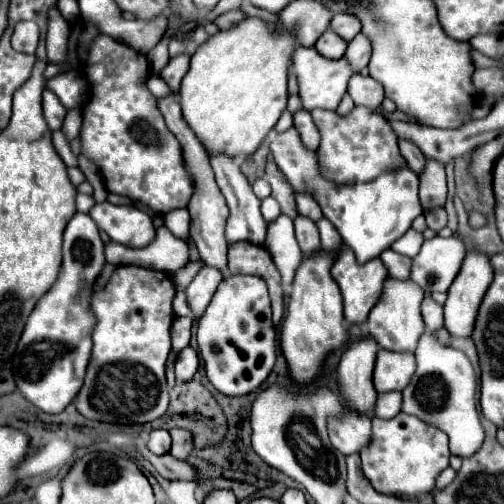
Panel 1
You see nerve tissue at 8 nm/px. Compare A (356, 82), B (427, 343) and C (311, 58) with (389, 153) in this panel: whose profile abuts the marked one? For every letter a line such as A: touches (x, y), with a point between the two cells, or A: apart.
A: touches (366, 106)
B: apart
C: touches (324, 109)

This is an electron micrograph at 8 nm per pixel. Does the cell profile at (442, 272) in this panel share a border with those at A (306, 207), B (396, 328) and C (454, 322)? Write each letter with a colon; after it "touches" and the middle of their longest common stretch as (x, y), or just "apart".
A: apart
B: touches (418, 285)
C: touches (458, 272)

